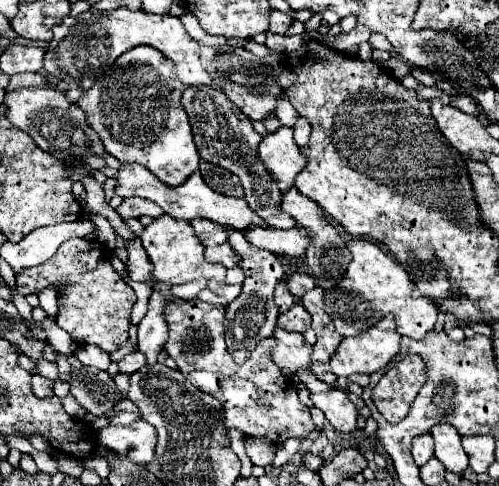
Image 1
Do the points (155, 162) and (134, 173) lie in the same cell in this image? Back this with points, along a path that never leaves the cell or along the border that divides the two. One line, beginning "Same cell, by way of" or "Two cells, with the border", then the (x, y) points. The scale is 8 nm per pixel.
Two cells, with the border (121, 164), (126, 162), (140, 163), (147, 167), (151, 173), (154, 173), (163, 183), (173, 187), (182, 185), (198, 170)

